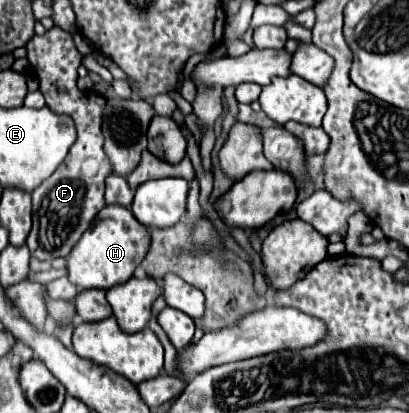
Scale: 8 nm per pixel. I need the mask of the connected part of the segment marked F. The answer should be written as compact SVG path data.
M53 27L45 35L35 35L25 49L47 105L55 113L71 115L77 127L77 141L69 149L67 159L33 191L33 229L27 247L39 261L51 261L55 257L67 257L71 247L91 227L95 215L105 207L105 177L111 175L111 165L103 151L101 123L107 101L97 91L79 91L77 67L83 57L67 31Z

